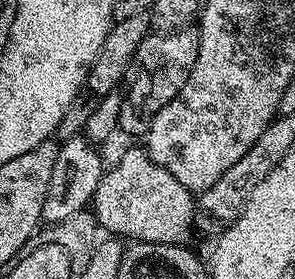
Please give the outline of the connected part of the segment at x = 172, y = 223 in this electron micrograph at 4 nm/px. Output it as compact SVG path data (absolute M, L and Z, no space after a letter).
M144 146L129 147L113 168L102 174L91 204L98 228L113 237L139 243L186 242L195 227L195 195L175 181L163 165L152 159Z

